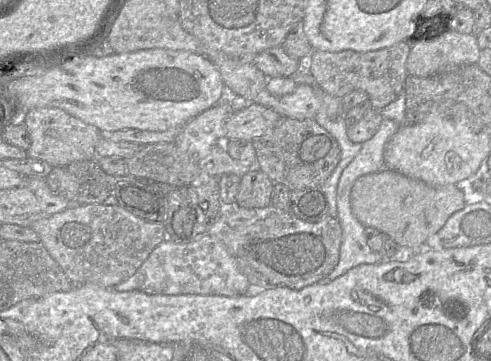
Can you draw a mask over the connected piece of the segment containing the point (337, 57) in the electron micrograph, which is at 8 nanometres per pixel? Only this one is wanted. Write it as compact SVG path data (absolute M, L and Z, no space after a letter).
M401 41L390 47L370 52L327 52L313 50L309 56L309 71L314 84L324 93L342 98L355 90L367 93L368 101L376 110L381 110L394 101L403 91L408 77L406 62L411 41Z

